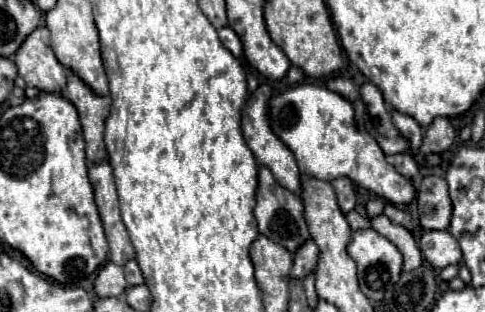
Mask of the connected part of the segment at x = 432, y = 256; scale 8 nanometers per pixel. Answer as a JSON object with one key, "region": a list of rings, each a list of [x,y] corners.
{"region":[[[426,232],[420,238],[420,250],[424,254],[424,258],[436,268],[442,270],[450,264],[460,264],[462,262],[462,252],[460,246],[456,242],[456,238],[448,232]]]}

